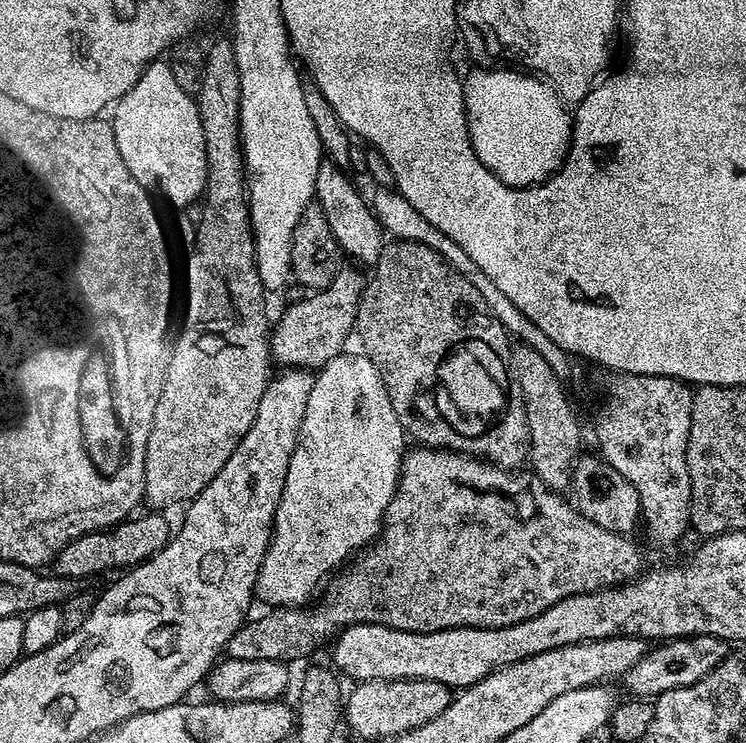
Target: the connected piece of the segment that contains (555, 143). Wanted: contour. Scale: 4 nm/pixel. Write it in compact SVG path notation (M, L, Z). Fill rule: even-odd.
M504 66L488 68L472 70L463 77L468 132L475 153L511 188L543 184L564 164L571 148L574 118L569 105L551 84L535 75Z

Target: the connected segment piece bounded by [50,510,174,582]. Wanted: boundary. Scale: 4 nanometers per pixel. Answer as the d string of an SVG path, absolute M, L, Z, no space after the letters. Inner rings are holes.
M156 510L149 513L149 516L137 515L102 532L91 532L70 541L52 561L51 571L57 576L65 576L68 580L79 582L86 576L100 576L103 572L114 571L115 568L120 568L119 570L134 568L149 560L151 556L157 556L172 539L174 528L173 525L168 525L168 520L164 517L167 515Z

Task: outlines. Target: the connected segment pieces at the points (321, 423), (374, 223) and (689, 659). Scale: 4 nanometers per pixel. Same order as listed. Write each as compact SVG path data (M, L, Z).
M341 354L334 357L329 364L325 364L323 368L315 373L312 389L306 398L306 418L302 418L300 437L296 443L294 454L290 458L290 466L286 470L286 478L282 486L282 498L278 502L276 517L272 523L272 541L268 543L268 549L262 558L262 566L258 570L258 578L256 579L255 599L259 603L261 600L262 603L268 604L264 606L271 606L273 609L299 608L307 605L313 599L311 596L315 594L316 587L320 583L323 585L333 573L343 568L361 550L367 548L380 535L380 529L384 523L384 512L394 498L396 485L400 483L400 466L404 463L406 455L406 447L404 448L406 433L398 422L398 414L394 414L394 406L388 397L384 378L374 366L374 362L368 359L367 356L363 354L348 355Z
M329 162L321 163L314 200L315 203L322 206L322 210L326 214L326 222L330 222L330 231L334 233L341 253L347 259L349 256L352 259L349 261L355 262L357 265L375 266L384 249L386 233L381 228L366 196L364 200L363 194L352 185L347 175L349 176L349 173L337 165Z
M717 636L668 638L657 643L640 661L631 666L630 670L623 675L622 683L632 691L629 693L633 697L655 698L666 690L678 690L682 686L690 686L706 678L706 674L710 674L714 666L718 666L726 659L729 651L729 641L719 640Z

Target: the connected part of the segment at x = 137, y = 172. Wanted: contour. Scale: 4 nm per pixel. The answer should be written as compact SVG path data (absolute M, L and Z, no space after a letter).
M163 59L152 61L138 82L134 82L134 86L126 90L122 99L116 101L114 111L116 113L110 116L114 142L118 142L118 154L122 154L122 162L126 162L126 170L130 170L132 177L143 188L147 188L149 193L157 197L165 196L170 203L177 204L180 208L195 200L197 203L204 195L204 187L208 185L206 138L202 134L202 118L193 93L178 86L171 63Z

